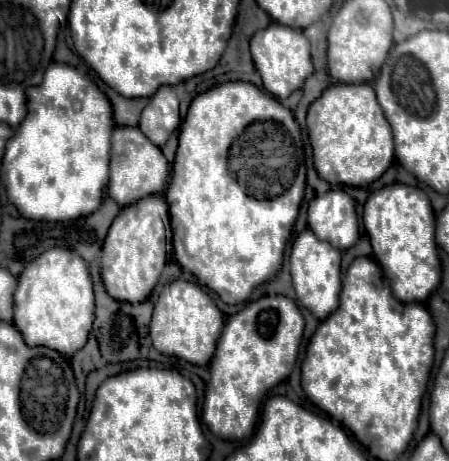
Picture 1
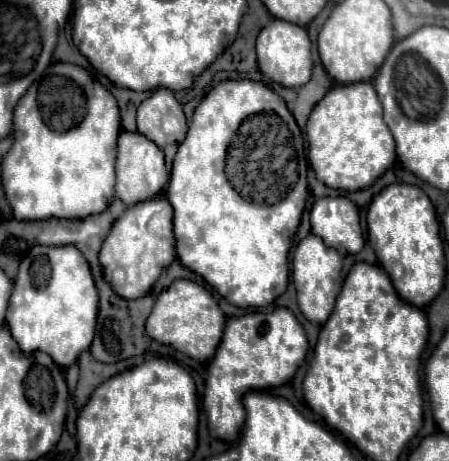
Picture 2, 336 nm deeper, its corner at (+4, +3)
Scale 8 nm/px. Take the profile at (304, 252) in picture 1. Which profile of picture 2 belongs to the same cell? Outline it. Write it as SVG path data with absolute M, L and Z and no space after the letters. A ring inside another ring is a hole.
M309 234L307 238L303 238L297 244L293 254L293 284L297 288L297 302L303 316L313 324L325 324L325 320L333 312L335 298L343 284L339 252L325 246L321 238L315 238L315 234Z

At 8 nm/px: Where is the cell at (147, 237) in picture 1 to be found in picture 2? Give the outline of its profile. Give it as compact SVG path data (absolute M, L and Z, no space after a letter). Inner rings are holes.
M157 196L125 210L113 224L103 242L99 262L103 266L105 280L121 298L135 300L145 296L162 270L175 260L172 220L173 208L169 201L164 196Z

